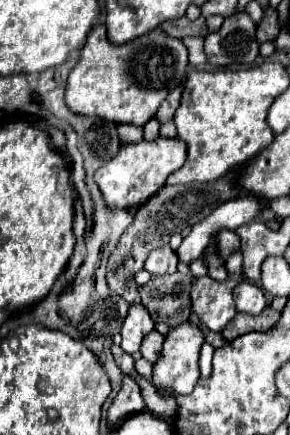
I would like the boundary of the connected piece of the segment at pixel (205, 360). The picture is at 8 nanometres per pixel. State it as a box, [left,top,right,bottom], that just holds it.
[199,343,215,377]

